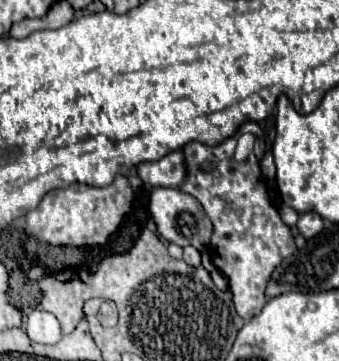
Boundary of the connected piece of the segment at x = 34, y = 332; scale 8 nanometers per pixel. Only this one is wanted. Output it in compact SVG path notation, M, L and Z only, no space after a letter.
M32 309L28 313L26 333L34 343L56 343L62 337L62 329L58 319L42 309Z

